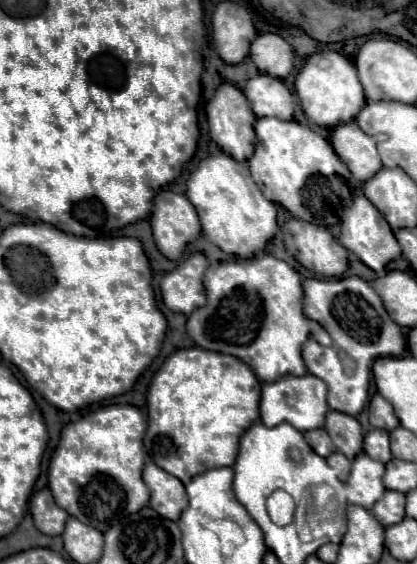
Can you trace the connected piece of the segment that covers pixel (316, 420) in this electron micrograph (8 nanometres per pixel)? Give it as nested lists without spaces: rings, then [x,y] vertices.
[[[307,373],[303,377],[295,377],[295,375],[283,375],[281,379],[277,379],[275,383],[265,383],[263,391],[261,391],[261,421],[267,427],[275,427],[283,421],[295,425],[295,429],[303,431],[311,431],[311,429],[319,429],[323,427],[325,415],[329,411],[327,407],[327,385]]]

